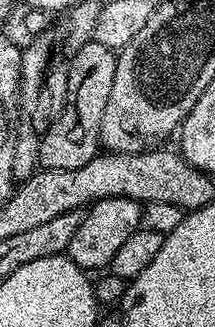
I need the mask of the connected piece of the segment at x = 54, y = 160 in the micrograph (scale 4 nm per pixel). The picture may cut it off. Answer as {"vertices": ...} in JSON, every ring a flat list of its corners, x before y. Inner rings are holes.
{"vertices":[[89,39,75,50,76,58,72,65,67,66,68,71,68,98,64,100,63,109,55,114,56,122,40,137,39,164,46,169,77,169,90,159,94,159,101,152,100,128,102,115,106,111,106,103,110,99,110,91,114,87,114,71,116,70,117,50,104,46,94,39]]}

